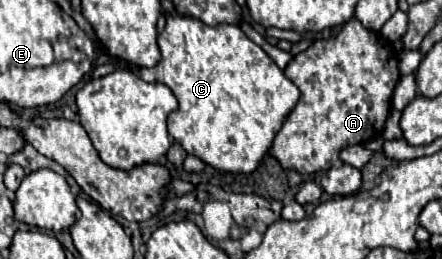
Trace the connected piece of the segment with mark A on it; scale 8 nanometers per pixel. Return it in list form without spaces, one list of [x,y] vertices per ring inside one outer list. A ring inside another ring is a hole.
[[[357,18],[345,22],[337,36],[315,40],[285,68],[285,76],[301,90],[301,98],[275,136],[271,156],[287,170],[313,174],[339,166],[341,148],[381,136],[389,100],[401,76],[397,62],[399,54],[393,44],[363,28]]]

